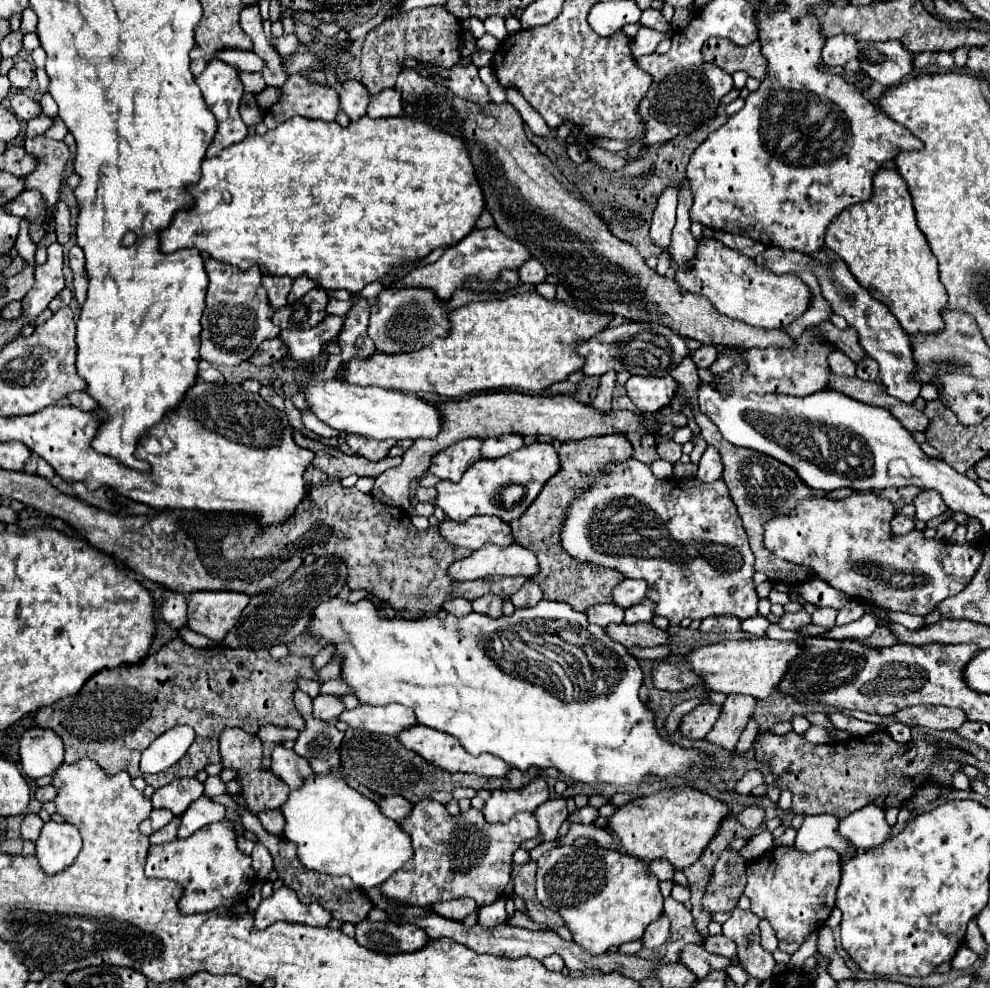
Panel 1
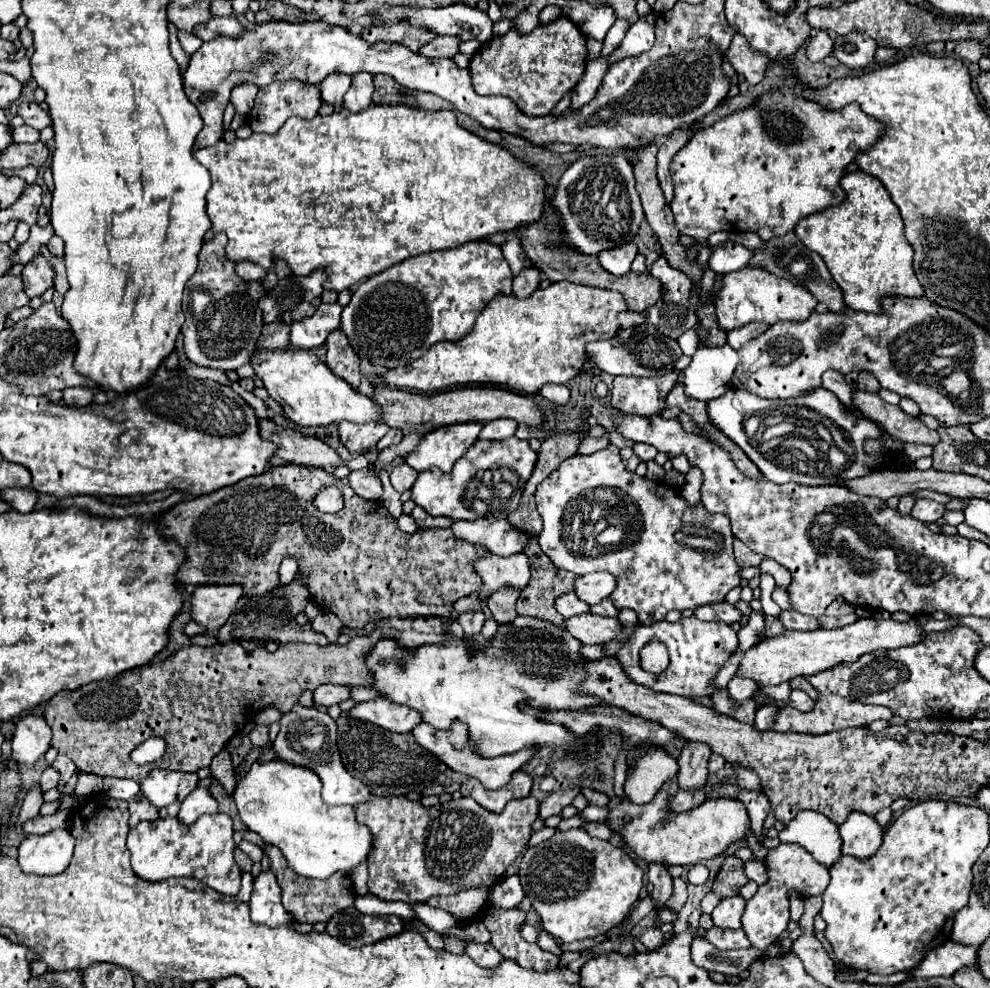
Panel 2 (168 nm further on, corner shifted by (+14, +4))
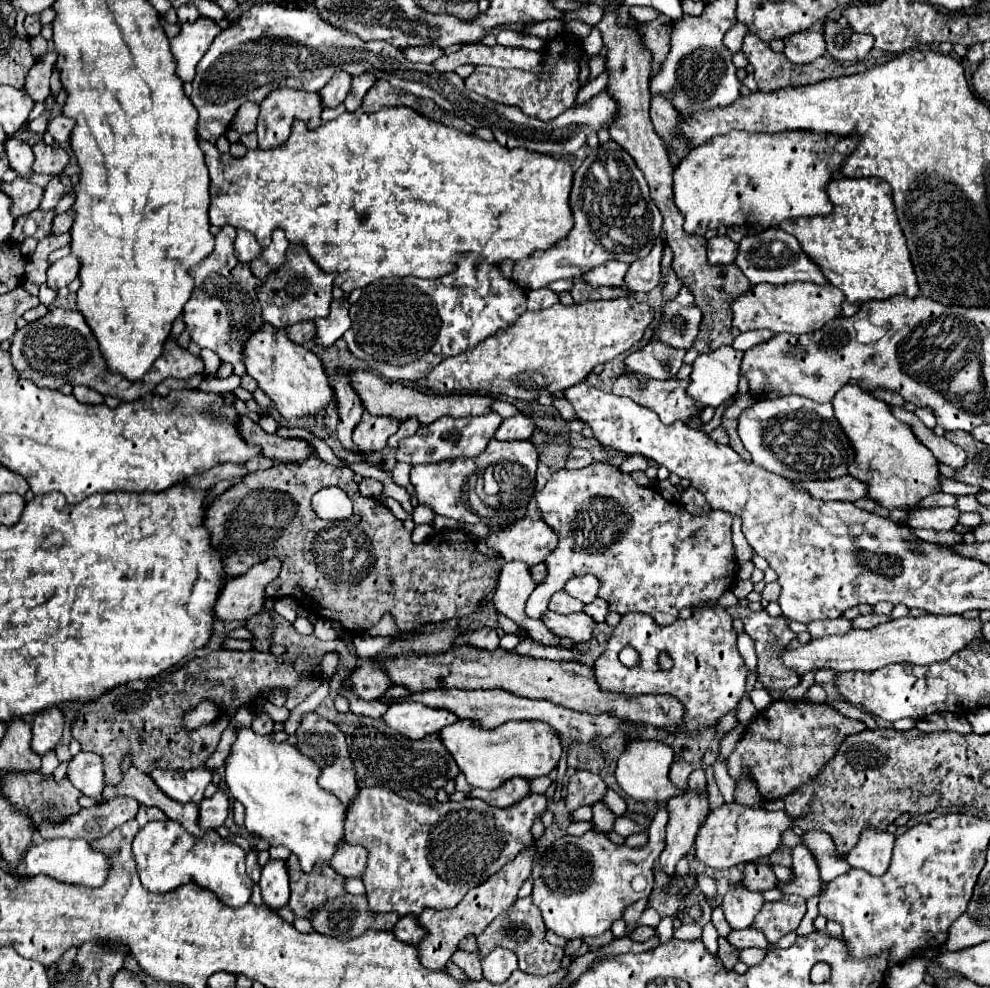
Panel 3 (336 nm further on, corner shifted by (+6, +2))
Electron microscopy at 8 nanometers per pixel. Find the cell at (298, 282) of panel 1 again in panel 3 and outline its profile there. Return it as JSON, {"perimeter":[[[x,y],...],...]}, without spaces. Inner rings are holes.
{"perimeter":[[[275,230],[271,238],[273,238],[271,244],[267,248],[263,248],[261,256],[255,258],[249,264],[251,274],[255,274],[255,278],[259,278],[259,280],[265,280],[267,274],[277,270],[285,262],[285,250],[289,248],[289,240],[285,238],[285,232],[283,230]]]}

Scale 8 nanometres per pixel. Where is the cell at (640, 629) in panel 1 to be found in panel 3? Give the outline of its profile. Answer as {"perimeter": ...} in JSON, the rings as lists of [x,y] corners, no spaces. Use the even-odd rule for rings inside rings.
{"perimeter":[[[545,610],[541,614],[541,620],[549,628],[549,632],[553,632],[555,636],[561,636],[561,638],[571,638],[573,642],[589,642],[591,640],[591,632],[595,628],[593,618],[589,618],[583,612],[563,616],[563,614]]]}

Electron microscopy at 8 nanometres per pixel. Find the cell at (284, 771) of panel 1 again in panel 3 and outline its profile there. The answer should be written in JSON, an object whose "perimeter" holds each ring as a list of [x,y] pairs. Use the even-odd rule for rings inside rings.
{"perimeter":[[[257,712],[257,714],[253,716],[251,728],[253,728],[257,734],[271,734],[271,732],[273,732],[273,720],[271,720],[269,714],[265,714],[265,712]]]}

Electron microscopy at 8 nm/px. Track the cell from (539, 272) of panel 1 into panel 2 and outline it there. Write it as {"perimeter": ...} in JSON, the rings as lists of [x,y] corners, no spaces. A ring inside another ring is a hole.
{"perimeter":[[[529,266],[523,268],[515,278],[513,278],[513,294],[519,298],[531,296],[533,290],[539,288],[539,268]]]}

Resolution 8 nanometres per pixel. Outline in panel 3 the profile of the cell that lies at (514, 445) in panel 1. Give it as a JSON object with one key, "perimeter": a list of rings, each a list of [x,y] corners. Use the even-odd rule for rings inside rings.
{"perimeter":[[[517,414],[517,416],[511,416],[511,418],[503,420],[495,438],[497,440],[529,440],[533,436],[535,428],[537,426],[529,416]]]}

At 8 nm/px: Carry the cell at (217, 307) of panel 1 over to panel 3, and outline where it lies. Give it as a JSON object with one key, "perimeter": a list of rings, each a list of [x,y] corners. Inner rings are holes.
{"perimeter":[[[223,226],[215,236],[215,250],[211,252],[211,256],[193,268],[195,288],[183,308],[183,320],[191,332],[191,340],[199,344],[199,348],[213,350],[221,360],[233,364],[233,374],[241,376],[245,372],[241,350],[249,336],[257,332],[259,326],[263,326],[263,318],[261,304],[257,302],[255,294],[259,280],[251,274],[247,264],[237,262],[233,240],[235,228]]]}

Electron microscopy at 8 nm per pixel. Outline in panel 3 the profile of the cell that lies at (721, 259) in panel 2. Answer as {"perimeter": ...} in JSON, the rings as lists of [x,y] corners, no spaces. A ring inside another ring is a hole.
{"perimeter":[[[713,236],[707,240],[707,258],[711,264],[731,264],[737,254],[737,244],[727,236]]]}

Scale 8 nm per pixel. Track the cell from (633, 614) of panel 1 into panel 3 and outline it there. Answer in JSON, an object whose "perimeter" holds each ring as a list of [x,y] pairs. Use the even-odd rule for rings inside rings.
{"perimeter":[[[595,598],[595,602],[585,604],[583,612],[585,612],[587,616],[591,616],[595,622],[603,622],[605,616],[607,616],[607,606],[605,606],[605,602],[601,602],[601,598]]]}

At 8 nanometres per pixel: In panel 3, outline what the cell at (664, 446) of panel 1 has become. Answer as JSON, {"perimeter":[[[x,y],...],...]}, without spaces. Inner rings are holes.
{"perimeter":[[[631,456],[631,458],[627,458],[621,466],[619,466],[619,470],[623,472],[623,474],[631,474],[631,472],[637,472],[637,470],[645,470],[649,464],[647,464],[647,458],[643,458],[643,456]]]}

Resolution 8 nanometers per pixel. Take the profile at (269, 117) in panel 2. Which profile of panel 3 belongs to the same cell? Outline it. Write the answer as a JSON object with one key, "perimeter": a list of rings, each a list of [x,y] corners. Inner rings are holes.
{"perimeter":[[[275,90],[273,94],[269,94],[269,98],[265,98],[265,102],[261,102],[261,114],[257,118],[257,136],[259,136],[259,148],[261,150],[271,150],[277,146],[283,146],[291,134],[293,122],[301,120],[307,124],[309,130],[315,130],[317,126],[321,126],[321,98],[319,94],[311,94],[311,92],[301,92],[301,90]]]}

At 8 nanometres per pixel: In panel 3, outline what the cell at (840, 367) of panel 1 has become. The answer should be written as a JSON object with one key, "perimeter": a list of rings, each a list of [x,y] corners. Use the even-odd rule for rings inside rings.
{"perimeter":[[[851,384],[843,386],[831,404],[835,408],[835,418],[839,420],[855,450],[855,460],[849,464],[849,476],[869,486],[869,500],[883,506],[885,510],[901,508],[911,512],[921,508],[919,502],[923,498],[941,492],[937,458],[933,458],[931,450],[917,440],[909,424],[897,420],[891,414],[889,404]]]}

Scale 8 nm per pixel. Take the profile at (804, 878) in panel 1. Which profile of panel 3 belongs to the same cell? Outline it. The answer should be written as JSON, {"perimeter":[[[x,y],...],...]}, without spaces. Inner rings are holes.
{"perimeter":[[[783,898],[779,902],[765,902],[761,912],[753,920],[753,928],[761,930],[765,938],[775,944],[783,934],[797,930],[805,916],[803,898]]]}

